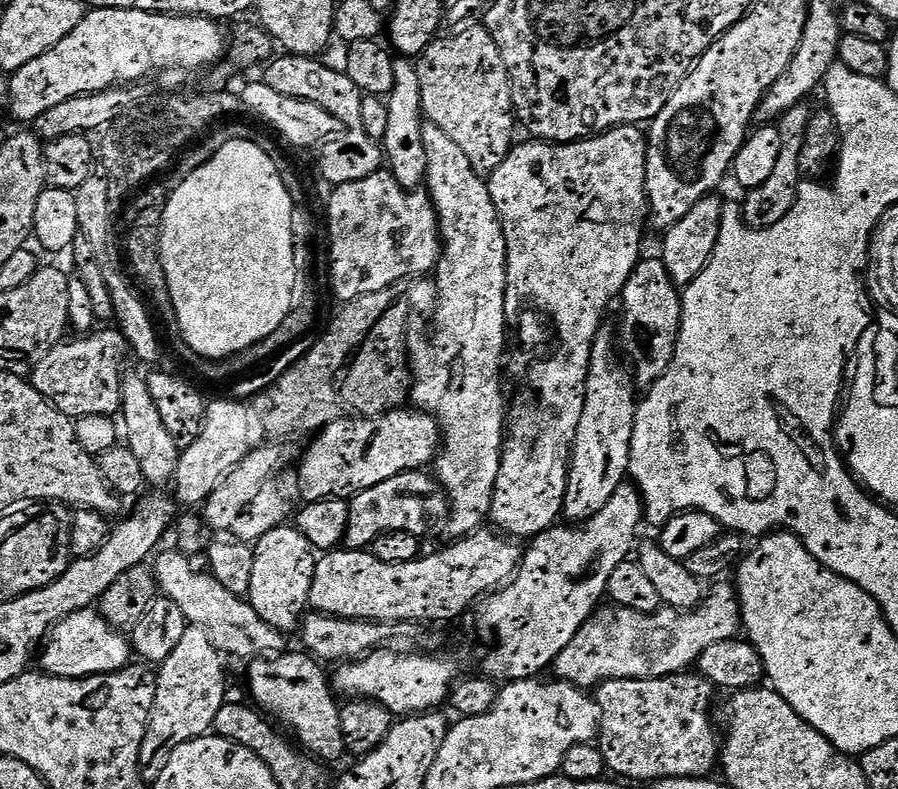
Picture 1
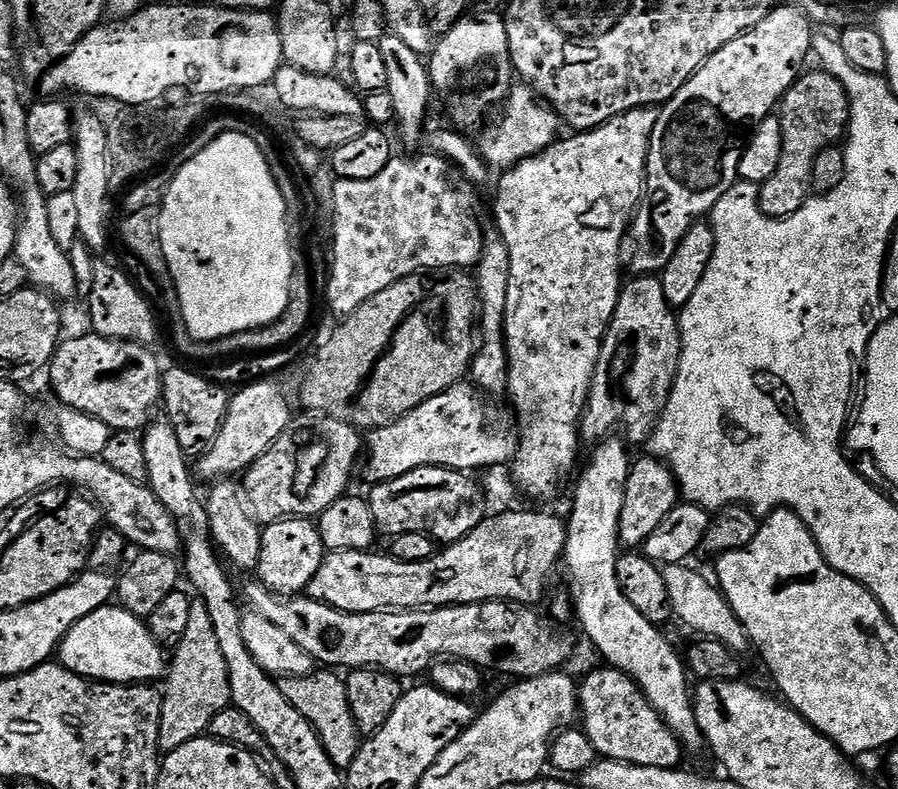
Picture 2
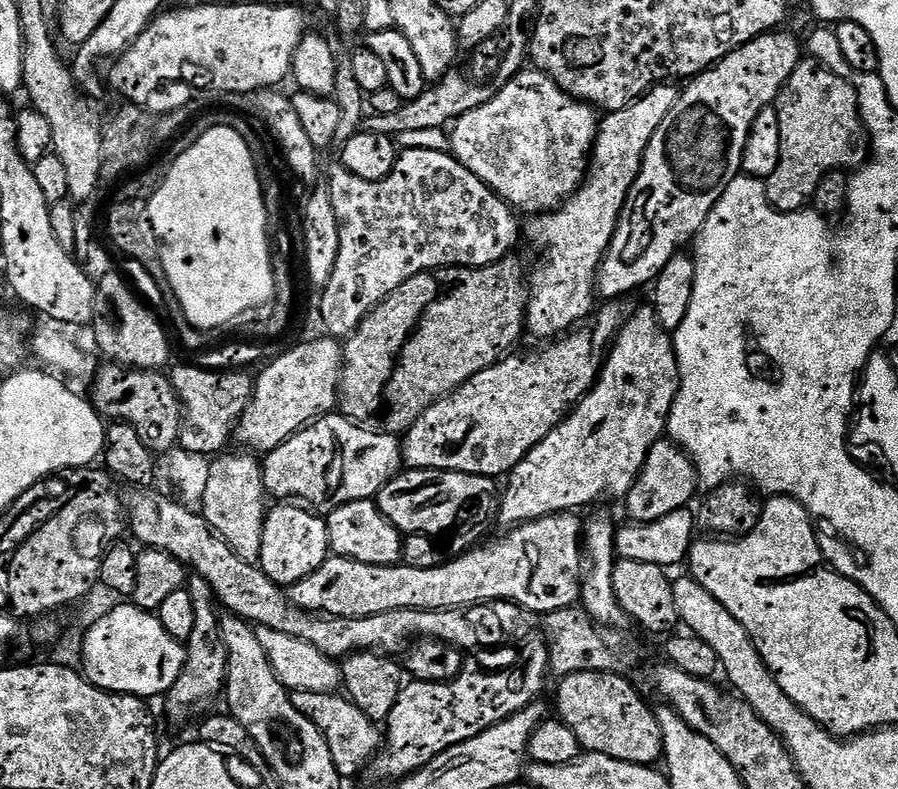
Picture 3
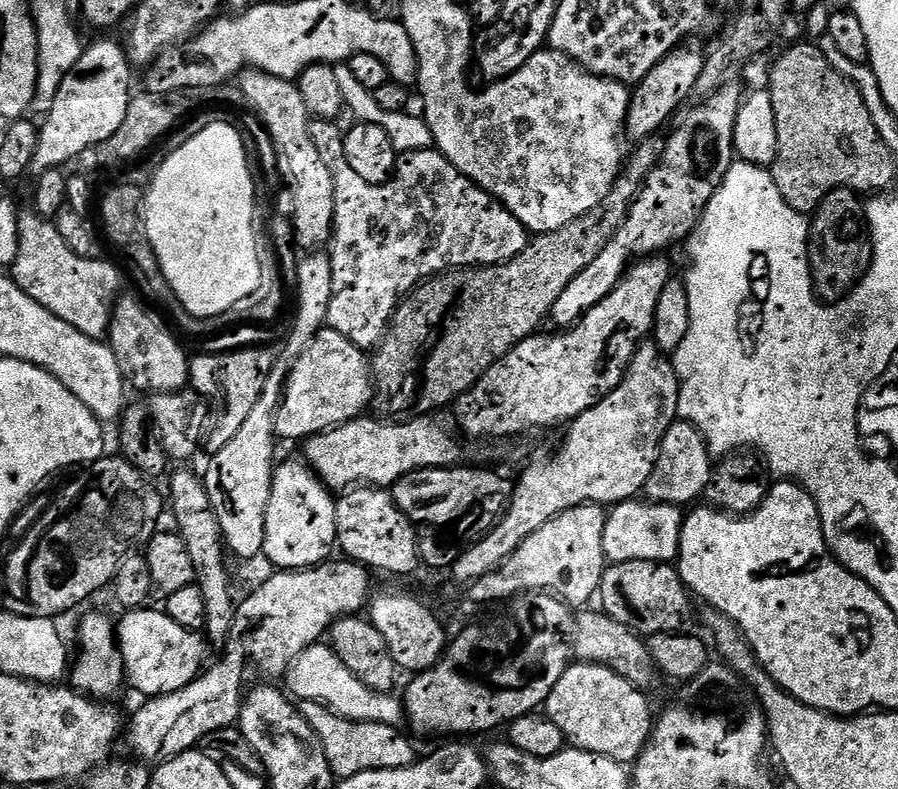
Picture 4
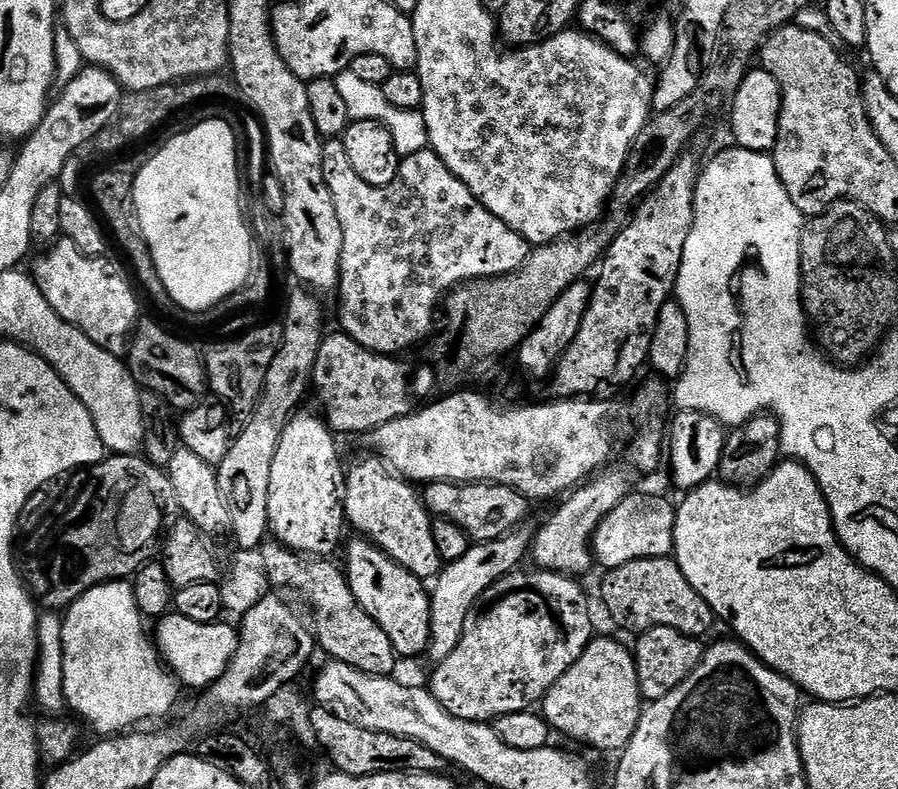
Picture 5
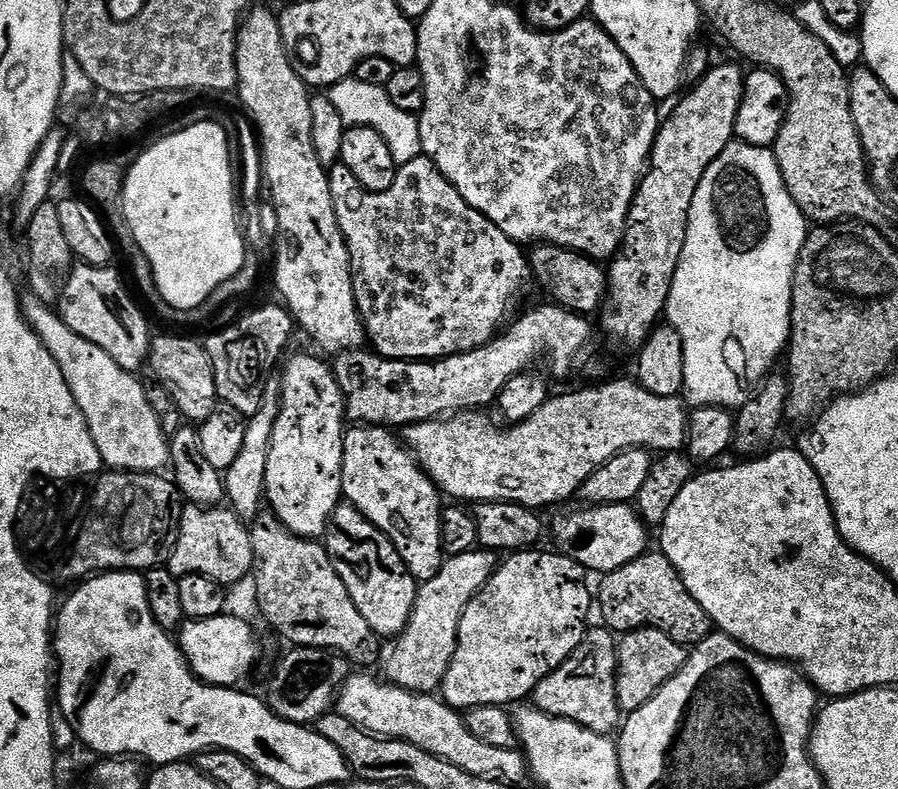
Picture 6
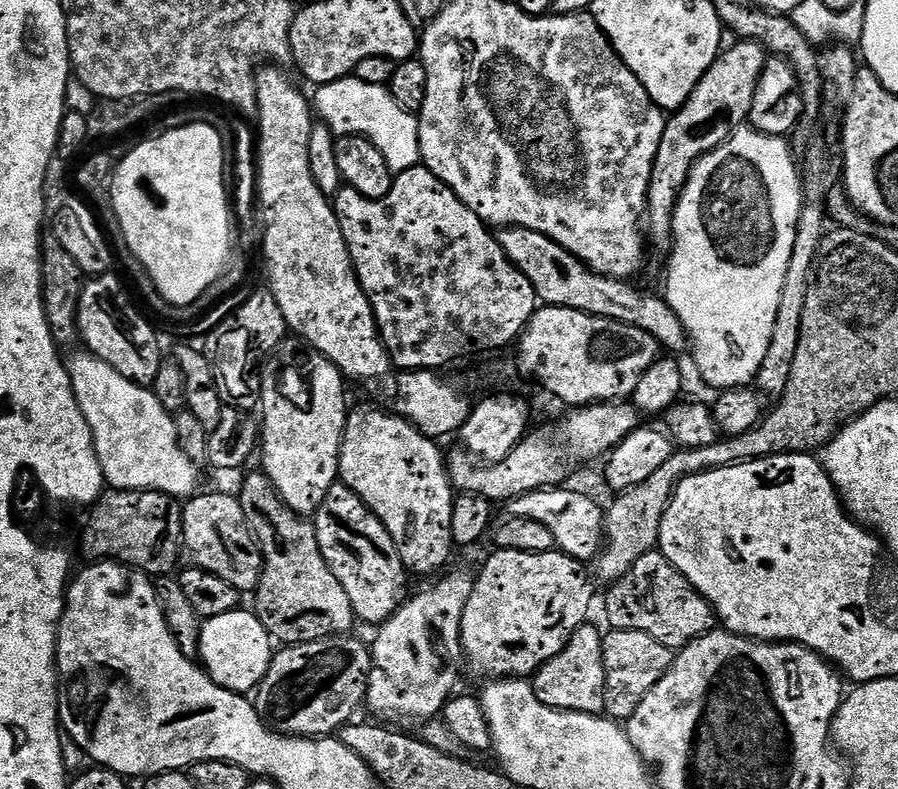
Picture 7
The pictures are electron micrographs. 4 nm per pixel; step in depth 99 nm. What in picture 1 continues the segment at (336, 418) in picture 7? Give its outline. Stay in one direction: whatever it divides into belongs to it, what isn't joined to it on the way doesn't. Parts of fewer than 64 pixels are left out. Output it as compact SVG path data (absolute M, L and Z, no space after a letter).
M281 526L270 530L261 540L255 541L253 574L246 599L252 609L272 628L288 634L301 623L310 608L310 590L318 559L312 544L302 538L294 526Z

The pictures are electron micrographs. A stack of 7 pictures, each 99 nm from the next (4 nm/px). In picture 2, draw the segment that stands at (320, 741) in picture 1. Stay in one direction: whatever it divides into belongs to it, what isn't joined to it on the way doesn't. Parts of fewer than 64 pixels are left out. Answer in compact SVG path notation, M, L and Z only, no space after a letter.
M313 670L309 676L289 676L281 679L279 685L282 694L290 702L290 706L294 706L294 710L298 710L298 714L302 714L302 718L306 718L310 722L310 726L314 726L314 730L318 734L326 754L334 762L334 766L341 770L346 770L352 765L354 758L358 754L362 737L358 726L354 722L354 714L350 710L350 702L346 698L344 680L335 675L337 673L332 670Z

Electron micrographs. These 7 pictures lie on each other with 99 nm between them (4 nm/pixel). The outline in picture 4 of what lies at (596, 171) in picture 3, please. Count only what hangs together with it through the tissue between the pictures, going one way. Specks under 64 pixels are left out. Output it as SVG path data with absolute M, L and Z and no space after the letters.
M692 46L677 48L665 60L658 62L658 66L654 66L654 70L650 70L650 74L646 74L646 78L641 84L635 85L630 96L626 121L627 135L632 135L633 141L639 142L646 139L647 136L657 135L661 131L659 128L668 119L671 121L677 115L676 107L688 95L691 97L695 93L696 83L702 74L705 53L703 51L695 52L694 49L688 47Z

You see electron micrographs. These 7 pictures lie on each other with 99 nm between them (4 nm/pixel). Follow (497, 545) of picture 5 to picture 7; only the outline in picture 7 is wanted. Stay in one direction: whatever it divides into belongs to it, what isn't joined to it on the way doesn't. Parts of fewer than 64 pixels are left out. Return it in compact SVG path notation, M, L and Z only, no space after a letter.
M452 572L445 580L437 582L433 588L428 588L425 592L420 592L416 597L405 599L395 614L390 617L385 624L379 625L376 641L371 641L372 649L372 669L368 675L368 694L366 697L366 708L373 712L373 717L379 718L384 722L396 722L392 720L420 720L419 722L427 722L433 718L439 717L444 710L444 704L453 695L452 687L456 684L456 675L459 674L460 668L462 672L462 645L460 642L460 631L462 630L462 614L466 610L466 602L470 602L470 594L474 590L476 580L468 572Z

